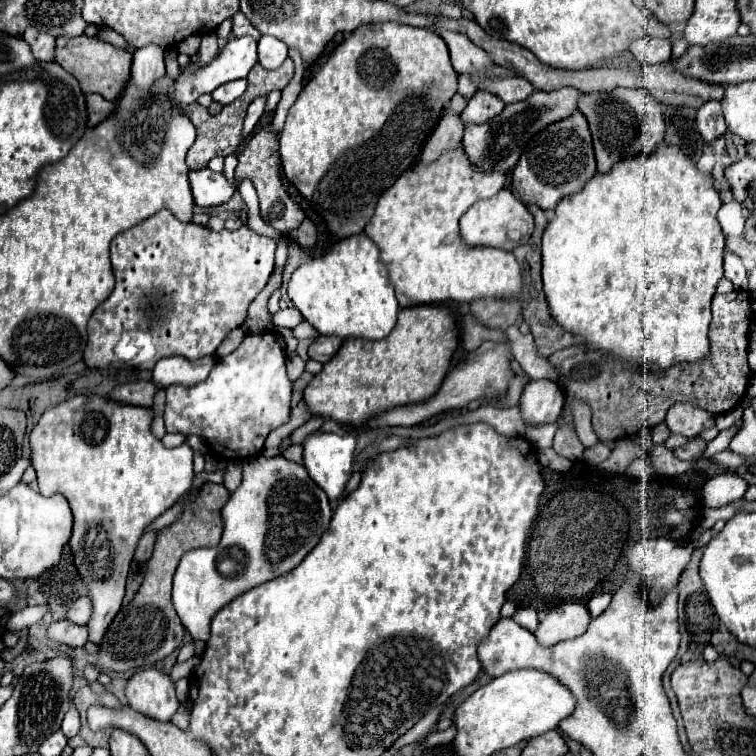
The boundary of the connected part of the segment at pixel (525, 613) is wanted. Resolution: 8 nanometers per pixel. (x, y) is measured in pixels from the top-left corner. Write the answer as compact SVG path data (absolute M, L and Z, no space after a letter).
M533 608L517 610L517 612L515 612L515 616L513 616L513 620L515 620L517 624L523 624L529 632L535 632L535 630L537 630L537 626L539 626L539 622L537 622L537 612L535 612Z

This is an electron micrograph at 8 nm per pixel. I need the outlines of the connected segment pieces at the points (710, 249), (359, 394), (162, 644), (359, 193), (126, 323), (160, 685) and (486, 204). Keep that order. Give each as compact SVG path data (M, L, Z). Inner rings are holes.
M661 144L661 148L657 148L657 152L653 156L639 156L637 160L623 160L621 164L617 164L617 168L613 168L613 172L607 172L605 176L595 176L593 180L589 180L589 184L585 184L583 192L577 192L573 196L565 196L565 200L561 200L561 204L555 208L555 216L553 220L547 224L545 228L545 234L543 234L543 292L545 292L545 298L547 298L547 304L549 304L549 314L553 316L553 320L557 320L559 326L563 326L567 332L571 332L577 342L585 342L589 350L601 350L601 352L609 352L617 358L621 358L633 372L645 372L645 370L651 370L653 374L655 372L663 372L665 368L671 368L679 362L699 362L699 360L705 360L709 356L709 324L711 324L711 300L715 296L715 288L717 288L717 282L723 278L723 248L725 248L725 236L723 236L723 230L717 222L717 210L721 206L721 200L719 200L719 192L715 190L713 186L713 178L711 176L705 176L703 172L699 172L695 168L695 164L677 148L671 148L671 146L665 146Z
M447 306L403 308L397 328L385 340L347 340L345 348L305 388L303 400L311 416L323 416L343 426L365 426L387 410L419 404L435 396L455 348L457 322L453 310Z
M205 482L197 498L191 504L187 504L181 518L169 528L165 528L163 532L159 532L155 552L147 562L147 574L143 578L139 592L129 602L129 606L123 608L113 618L103 640L99 642L99 654L95 662L99 670L123 672L123 670L133 670L133 668L147 668L147 666L153 666L155 662L161 662L175 648L181 646L185 630L171 604L171 580L185 552L201 548L201 546L215 548L219 544L219 538L223 532L221 508L227 500L229 500L229 492L223 484Z
M379 22L379 24L365 24L359 26L357 30L353 30L343 44L333 52L333 56L329 56L329 60L319 66L313 74L313 78L307 82L307 86L301 90L299 98L295 100L295 104L289 108L285 126L279 134L279 144L281 144L281 166L285 176L289 178L289 182L309 200L309 204L325 218L331 234L335 234L337 238L347 238L353 234L359 234L365 224L369 222L369 218L375 212L377 200L381 198L381 194L393 186L393 182L405 172L409 170L419 158L421 154L421 146L429 140L429 136L433 134L437 122L443 116L445 106L449 104L449 100L453 98L453 94L457 92L457 74L451 68L451 58L449 58L449 48L445 44L445 40L427 28L417 28L417 26L405 26L399 22Z
M169 210L157 212L155 216L119 234L111 242L111 264L117 282L111 296L99 304L89 320L85 364L96 369L122 365L123 362L119 360L119 356L115 356L113 348L121 340L123 332L133 328L145 328L159 348L157 356L139 366L132 366L135 368L151 371L160 359L169 356L183 356L195 362L203 356L215 354L227 334L241 326L247 318L249 304L265 288L273 272L273 258L275 242L267 236L253 232L247 226L241 226L239 230L215 232L207 226L199 226L193 222L179 222Z
M155 668L137 672L127 682L125 694L133 710L159 722L169 722L179 708L171 678Z
M503 188L499 194L487 200L475 202L461 218L461 238L467 246L491 246L499 250L513 250L517 248L523 240L527 242L533 234L533 216L525 208L521 200L517 200L511 190ZM509 240L509 246L507 246Z

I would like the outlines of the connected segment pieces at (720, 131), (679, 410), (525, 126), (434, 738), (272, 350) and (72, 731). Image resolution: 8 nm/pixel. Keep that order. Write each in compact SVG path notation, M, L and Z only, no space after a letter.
M717 100L703 104L703 108L697 110L695 122L697 122L697 130L705 142L713 142L727 132L727 124L725 124L723 112L721 112L721 104Z
M673 404L667 412L665 422L671 432L691 438L715 426L715 416L709 416L709 412L693 408L691 404Z
M559 88L553 92L541 92L535 90L529 98L509 104L503 108L503 112L499 116L495 116L485 124L469 124L469 128L465 128L463 134L463 150L469 156L469 162L479 170L479 172L501 172L507 174L515 168L525 144L539 134L543 128L547 128L549 124L555 124L559 120L569 118L573 112L577 112L577 102L583 96L583 92L577 92L575 88Z
M455 726L447 728L445 732L433 732L433 734L429 734L429 736L427 736L425 745L426 747L431 748L439 746L439 744L449 744L449 742L455 738L455 734L457 734L457 728L455 728Z
M275 332L263 334L249 334L241 342L241 346L225 358L219 358L213 366L207 380L185 388L185 386L169 386L167 388L167 402L165 402L165 428L167 432L179 434L197 434L207 442L207 448L221 458L235 460L235 458L249 458L257 456L263 450L265 438L271 430L283 426L289 420L291 410L291 388L293 382L287 376L287 358L277 340Z
M69 702L69 710L63 718L63 724L61 724L61 732L67 736L67 738L73 738L79 734L79 728L81 728L81 720L79 720L79 712L75 708L73 702Z

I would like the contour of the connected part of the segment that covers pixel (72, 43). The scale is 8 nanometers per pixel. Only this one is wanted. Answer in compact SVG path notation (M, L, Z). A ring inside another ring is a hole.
M59 36L57 38L57 48L55 48L55 62L61 64L67 72L71 72L85 94L101 94L105 100L119 100L123 94L125 84L129 82L129 70L131 70L131 60L133 56L125 50L119 50L107 42L101 42L99 38L89 38L89 36Z

